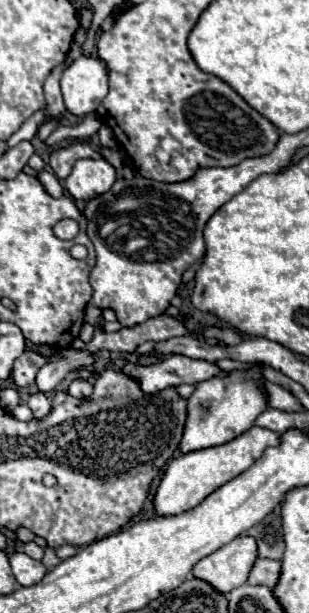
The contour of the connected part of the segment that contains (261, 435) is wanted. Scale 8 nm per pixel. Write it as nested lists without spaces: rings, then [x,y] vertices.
[[[252,426],[238,438],[234,438],[228,444],[206,448],[206,450],[196,450],[178,456],[166,466],[166,472],[162,476],[162,482],[158,486],[158,492],[154,496],[154,508],[156,514],[160,516],[170,516],[170,514],[180,514],[186,512],[194,506],[198,506],[210,492],[226,484],[228,480],[236,478],[242,474],[246,468],[250,468],[268,446],[278,446],[280,444],[280,434],[272,432],[262,426]]]

